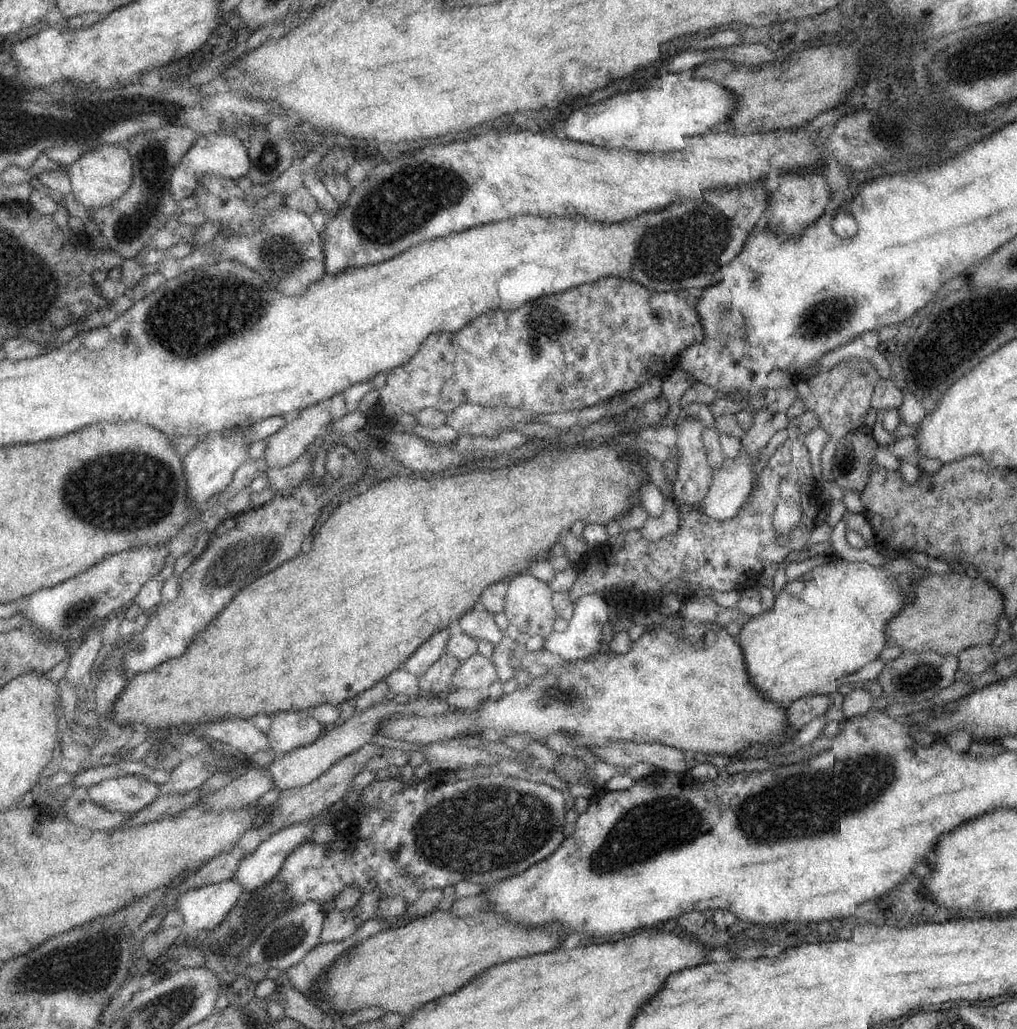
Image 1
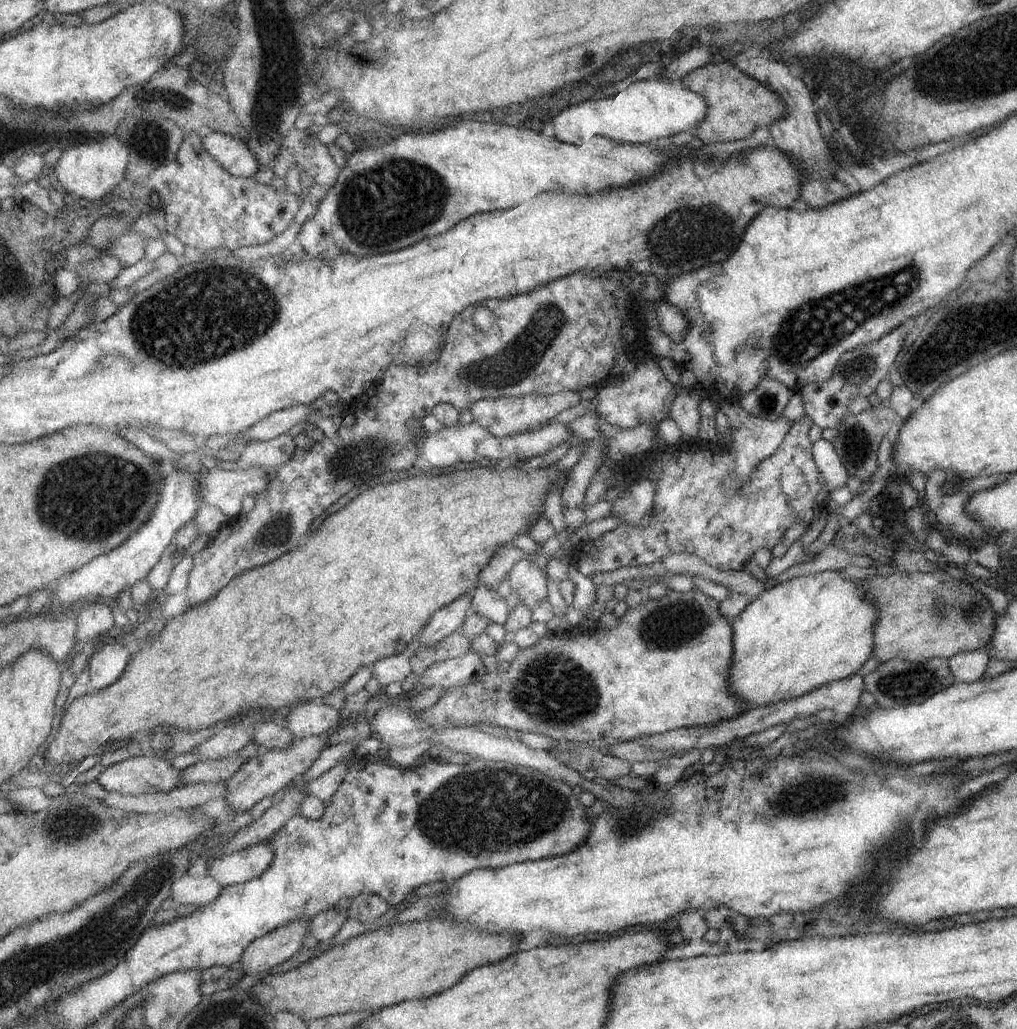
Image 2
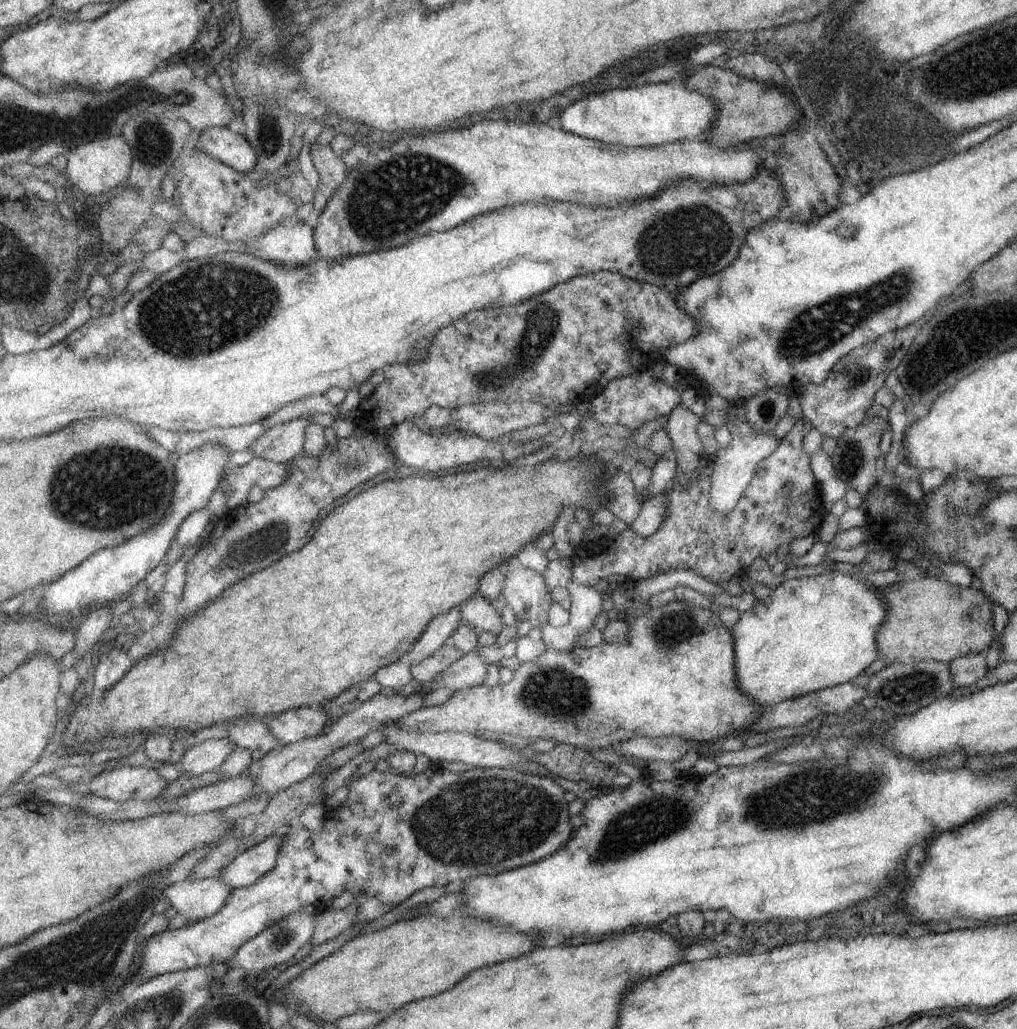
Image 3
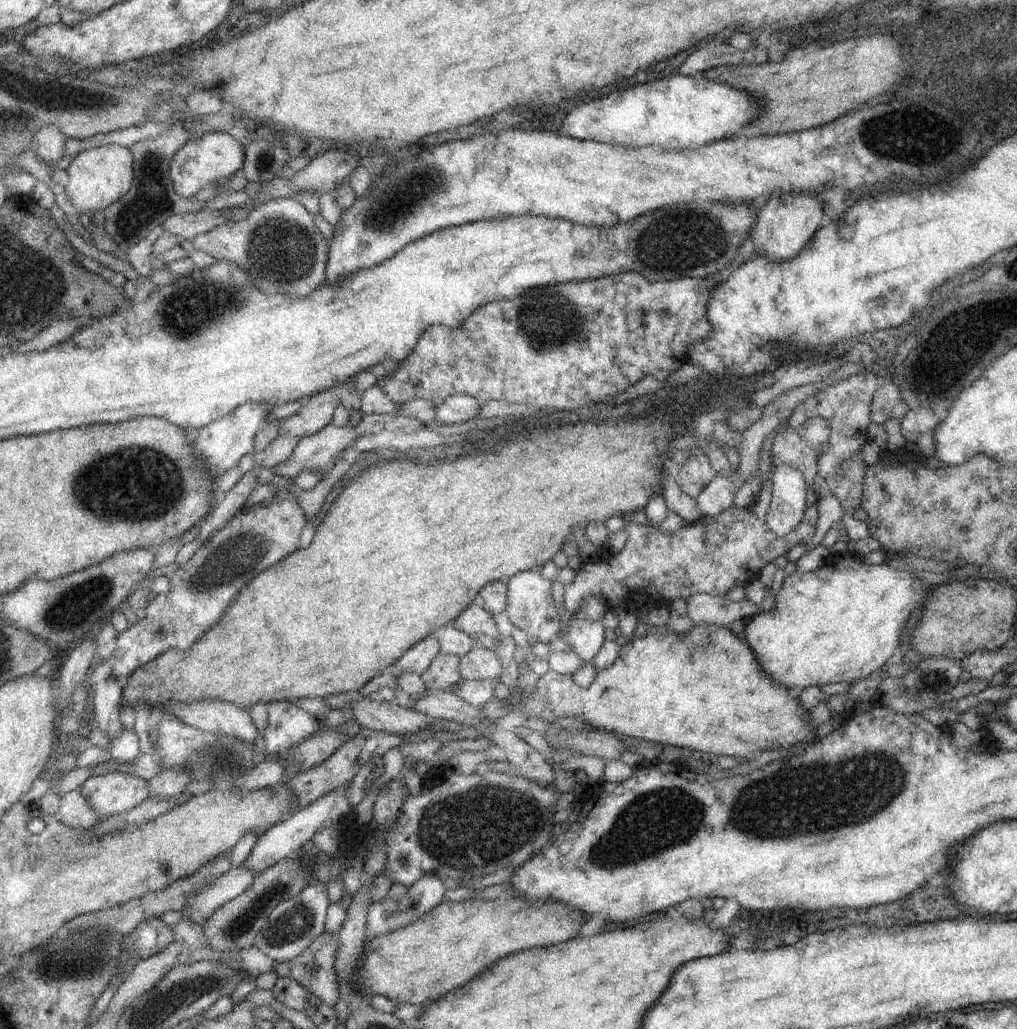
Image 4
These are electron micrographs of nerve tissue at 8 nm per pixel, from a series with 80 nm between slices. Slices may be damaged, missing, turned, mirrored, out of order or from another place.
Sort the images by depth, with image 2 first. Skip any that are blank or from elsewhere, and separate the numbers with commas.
2, 3, 1, 4

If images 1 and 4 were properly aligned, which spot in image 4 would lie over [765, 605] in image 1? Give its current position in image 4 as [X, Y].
[764, 599]

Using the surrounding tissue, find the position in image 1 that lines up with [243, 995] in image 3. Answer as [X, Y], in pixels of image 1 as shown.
[244, 1001]

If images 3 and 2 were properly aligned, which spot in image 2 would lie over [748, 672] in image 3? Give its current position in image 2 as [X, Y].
[753, 666]

